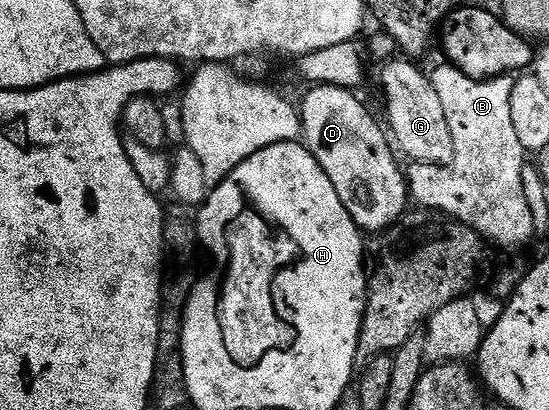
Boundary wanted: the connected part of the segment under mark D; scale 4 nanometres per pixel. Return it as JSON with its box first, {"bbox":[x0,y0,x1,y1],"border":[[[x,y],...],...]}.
{"bbox":[301,85,409,232],"border":[[[318,85],[312,86],[310,90],[311,92],[303,99],[303,107],[301,103],[302,142],[307,150],[313,153],[321,169],[325,169],[329,181],[333,181],[337,189],[337,197],[341,197],[345,209],[349,209],[356,225],[364,232],[386,232],[391,224],[396,223],[405,214],[409,207],[407,177],[404,168],[402,166],[399,168],[399,163],[395,160],[396,152],[389,142],[388,132],[384,130],[381,123],[381,128],[379,128],[378,121],[367,112],[366,105],[358,99],[355,91],[347,91],[343,87]]]}

